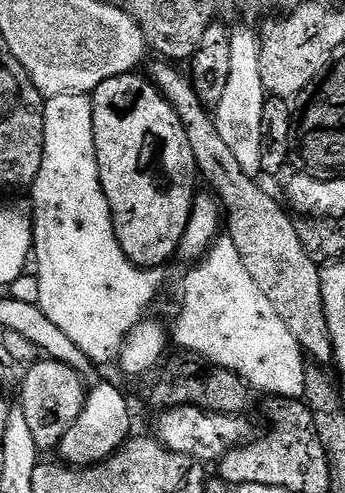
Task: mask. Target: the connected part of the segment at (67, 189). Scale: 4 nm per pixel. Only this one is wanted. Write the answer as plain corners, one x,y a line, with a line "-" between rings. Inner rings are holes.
72,94
71,96
55,96
45,102
45,135
43,136
43,164
39,168
39,176
34,180
31,187
33,193
33,252
32,257
37,262
35,275
39,284
39,300
37,304
56,327
60,329
80,349
88,354
94,364
109,362
118,357
127,340
130,332
143,321
145,314
149,310
149,305
157,298
157,293
161,290
161,281
165,278
165,270
158,268
155,270
142,270
135,265
119,248
119,240
115,236
113,227
113,213
109,207
107,196
101,187
101,177
99,176
99,164
97,163
97,153
95,152
95,128
93,127
93,100
88,94

